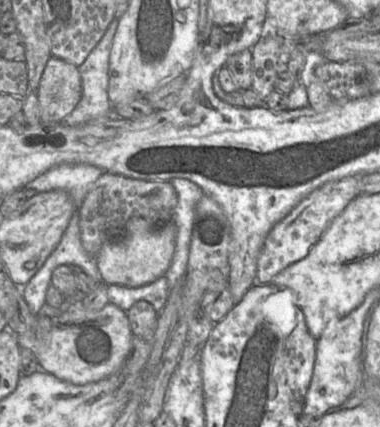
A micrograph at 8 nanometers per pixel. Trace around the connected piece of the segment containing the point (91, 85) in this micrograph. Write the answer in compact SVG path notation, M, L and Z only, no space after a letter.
M115 18L96 47L80 65L82 97L75 109L63 120L66 125L79 126L113 116L108 93L109 64L119 18Z

